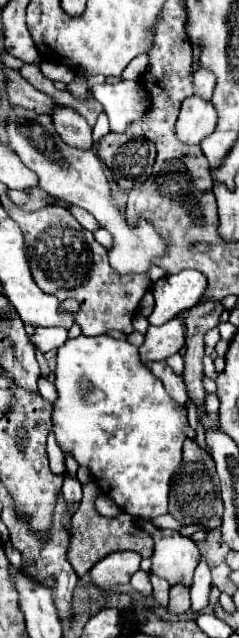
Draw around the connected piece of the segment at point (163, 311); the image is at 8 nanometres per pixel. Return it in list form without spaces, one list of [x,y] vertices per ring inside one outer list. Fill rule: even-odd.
[[[184,269],[176,275],[166,275],[152,285],[156,307],[148,317],[150,325],[162,325],[178,313],[194,307],[206,291],[206,277],[200,271]]]

